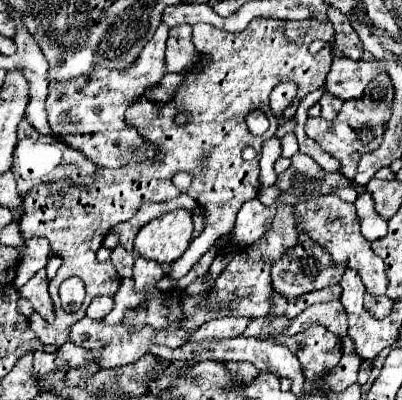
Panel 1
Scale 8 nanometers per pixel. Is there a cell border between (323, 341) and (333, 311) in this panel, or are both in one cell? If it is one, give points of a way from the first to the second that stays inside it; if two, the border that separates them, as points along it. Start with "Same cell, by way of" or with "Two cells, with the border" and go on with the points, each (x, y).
Two cells, with the border (286, 332), (287, 335), (296, 335), (305, 332), (312, 326), (320, 325), (325, 326), (332, 334), (341, 339)

